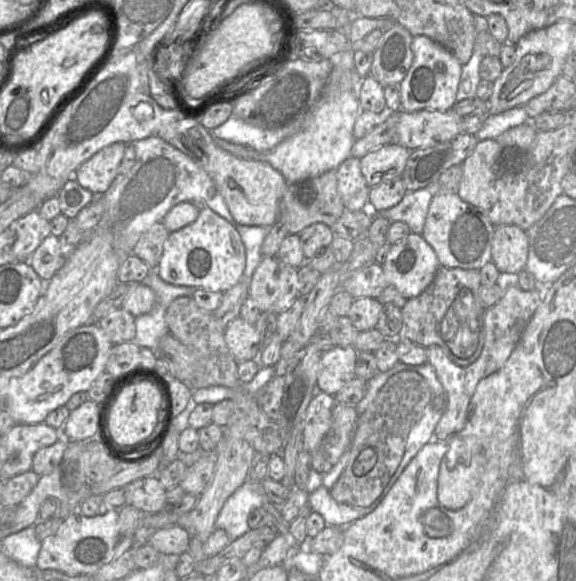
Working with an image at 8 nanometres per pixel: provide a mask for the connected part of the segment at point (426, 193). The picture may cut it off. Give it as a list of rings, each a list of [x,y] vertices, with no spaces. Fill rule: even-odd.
[[[430,188],[407,191],[397,205],[379,212],[376,217],[385,217],[390,222],[404,222],[409,226],[411,233],[421,235],[431,200]]]

